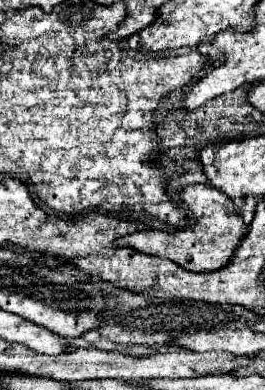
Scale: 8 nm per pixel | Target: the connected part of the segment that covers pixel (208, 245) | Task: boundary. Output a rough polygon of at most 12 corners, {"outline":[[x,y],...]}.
{"outline":[[211,185],[179,195],[189,227],[121,237],[189,271],[229,265],[247,225]]}

